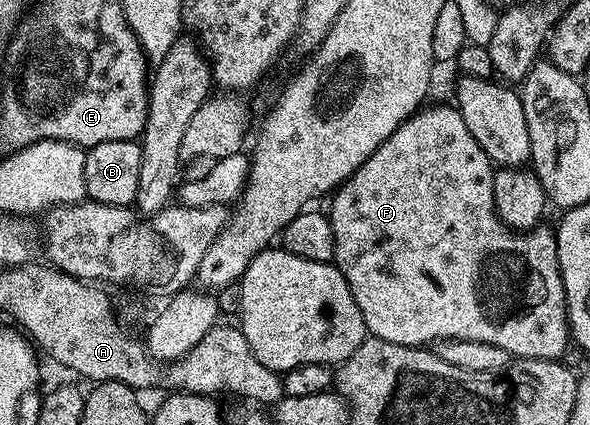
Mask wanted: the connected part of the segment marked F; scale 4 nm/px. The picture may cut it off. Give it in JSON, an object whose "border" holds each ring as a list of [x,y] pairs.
{"border":[[[427,104],[406,118],[406,122],[395,131],[367,161],[356,170],[350,178],[338,186],[332,194],[328,216],[332,223],[334,235],[333,264],[344,275],[352,295],[356,299],[356,307],[360,307],[360,315],[366,324],[369,336],[379,337],[388,343],[397,345],[429,346],[439,341],[459,341],[468,339],[476,343],[492,343],[492,347],[504,347],[511,358],[527,361],[557,361],[563,355],[566,344],[571,344],[570,322],[566,319],[566,296],[562,272],[558,266],[558,238],[555,230],[535,227],[529,231],[515,231],[498,218],[494,210],[494,170],[490,156],[480,147],[468,131],[468,123],[464,123],[462,113],[453,104]]]}

